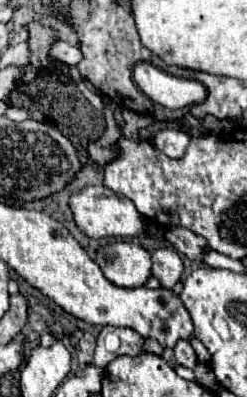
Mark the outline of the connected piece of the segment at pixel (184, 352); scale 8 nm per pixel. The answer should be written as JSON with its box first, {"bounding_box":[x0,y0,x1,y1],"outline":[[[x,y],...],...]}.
{"bounding_box":[173,340,197,368],"outline":[[[179,340],[173,348],[175,352],[175,360],[181,364],[181,366],[187,366],[187,368],[195,368],[197,364],[197,356],[195,356],[195,350],[191,348],[191,344],[187,340]]]}

